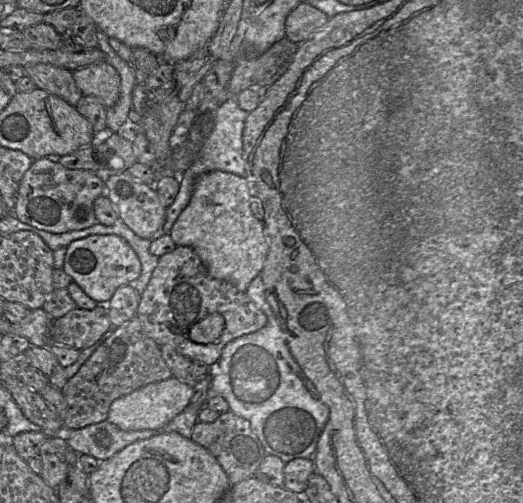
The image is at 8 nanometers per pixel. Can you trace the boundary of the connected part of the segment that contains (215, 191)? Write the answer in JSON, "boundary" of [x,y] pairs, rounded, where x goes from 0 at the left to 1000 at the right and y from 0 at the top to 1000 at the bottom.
{"boundary":[[[411,338],[375,354],[363,398],[333,443],[325,467],[337,489],[367,493],[405,551],[434,559],[468,583],[480,559],[501,539],[511,515],[514,491],[507,471],[507,445],[505,406],[486,388],[486,372],[478,376],[470,354]]]}

